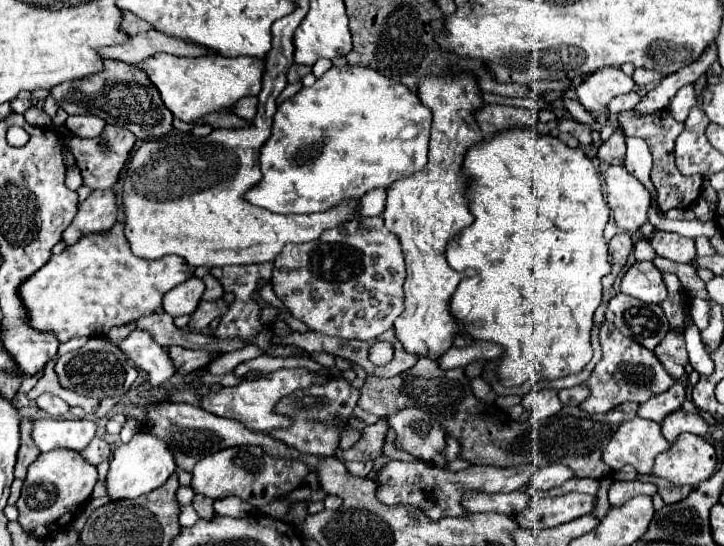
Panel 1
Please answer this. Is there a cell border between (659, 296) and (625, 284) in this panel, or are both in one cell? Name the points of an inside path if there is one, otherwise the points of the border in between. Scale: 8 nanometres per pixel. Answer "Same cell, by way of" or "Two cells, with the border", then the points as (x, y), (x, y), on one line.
Same cell, by way of (642, 291)

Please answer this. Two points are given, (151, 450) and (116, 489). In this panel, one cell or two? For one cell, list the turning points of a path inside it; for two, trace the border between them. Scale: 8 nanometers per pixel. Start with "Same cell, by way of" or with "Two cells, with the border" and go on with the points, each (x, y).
Same cell, by way of (148, 450)

